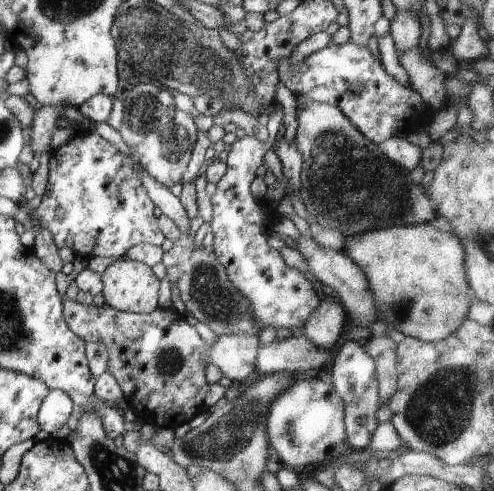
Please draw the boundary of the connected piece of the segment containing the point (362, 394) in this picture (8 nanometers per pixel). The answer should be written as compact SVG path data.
M354 340L341 344L340 350L334 354L329 367L332 385L344 404L344 423L346 440L352 450L360 451L370 446L374 430L379 426L376 419L377 411L382 405L378 392L378 367L365 350Z

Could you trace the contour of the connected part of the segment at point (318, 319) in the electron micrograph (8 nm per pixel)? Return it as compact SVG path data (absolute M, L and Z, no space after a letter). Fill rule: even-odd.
M337 298L327 299L310 314L310 318L304 324L304 335L322 352L334 350L347 325L347 314Z

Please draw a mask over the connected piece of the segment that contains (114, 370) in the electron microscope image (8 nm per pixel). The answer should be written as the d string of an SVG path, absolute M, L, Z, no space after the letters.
M66 295L62 298L64 320L72 332L86 342L98 340L108 348L110 360L108 360L107 372L116 378L130 409L146 423L146 427L176 429L206 410L204 400L209 384L205 370L208 364L219 367L222 375L233 383L241 384L252 372L257 371L256 356L260 344L258 335L242 334L242 332L240 334L218 334L218 341L207 344L195 326L190 326L186 322L180 307L171 309L159 307L149 314L138 314L118 311L107 305L102 307L82 305L77 301L72 301Z

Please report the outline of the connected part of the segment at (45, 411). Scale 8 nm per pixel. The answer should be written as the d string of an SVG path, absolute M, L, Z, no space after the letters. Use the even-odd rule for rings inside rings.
M49 390L37 416L38 425L50 436L52 430L60 429L68 422L73 408L72 400L62 390Z

